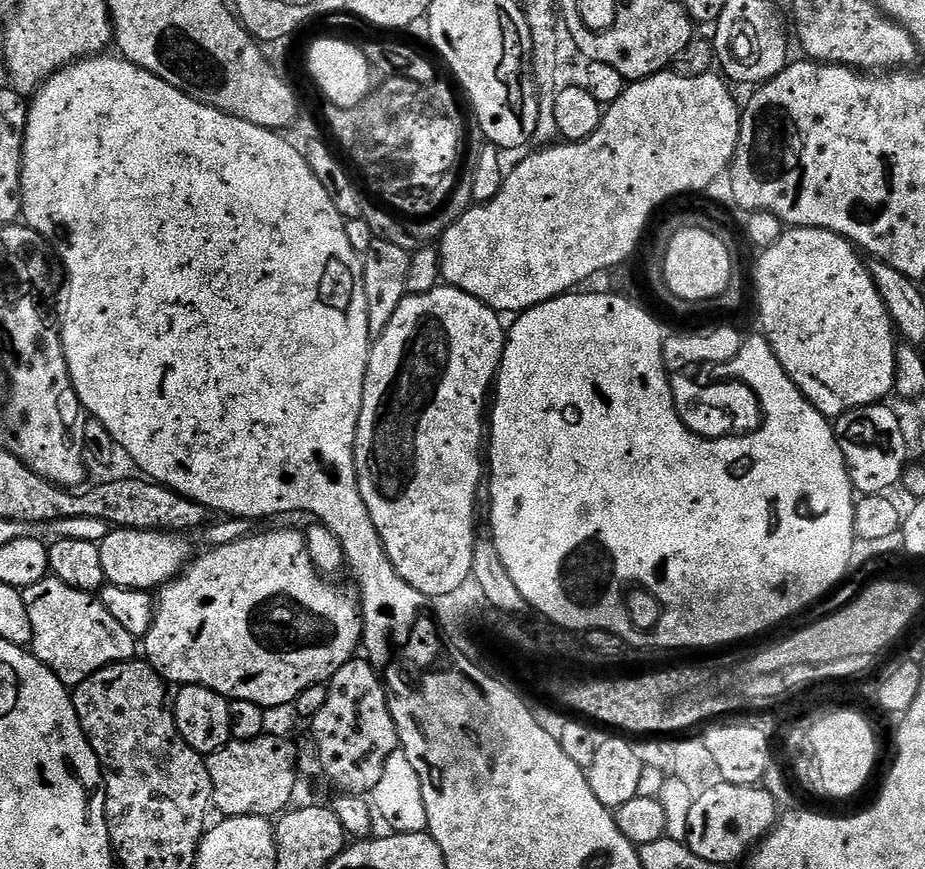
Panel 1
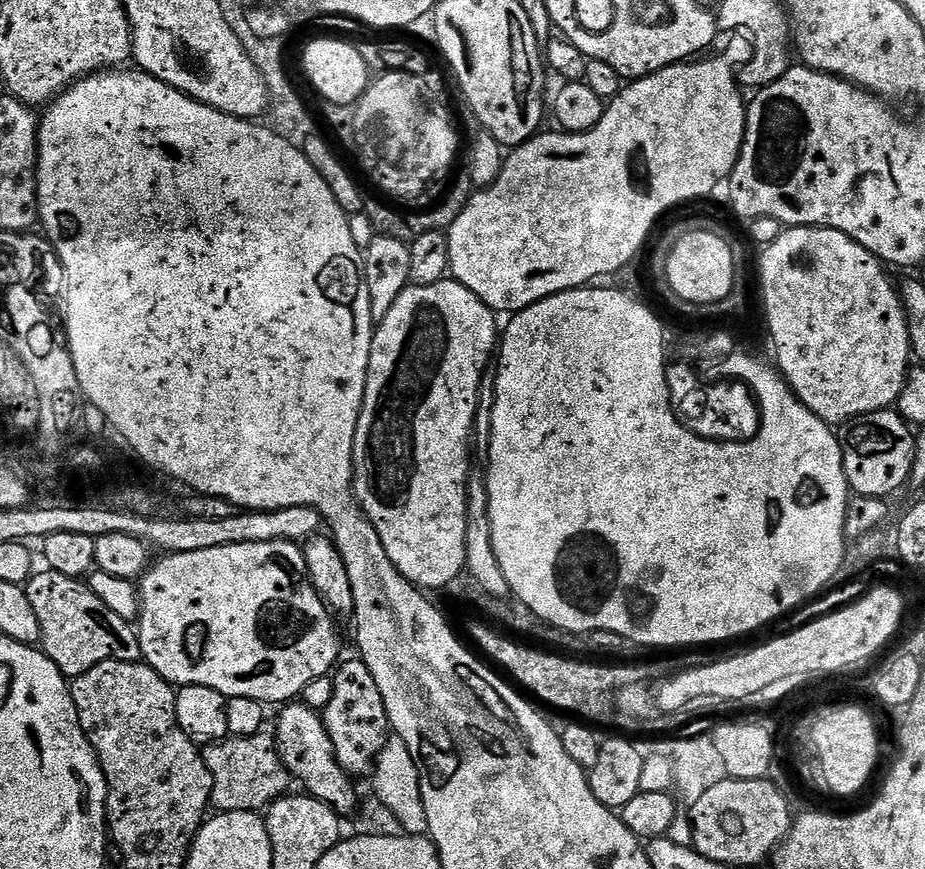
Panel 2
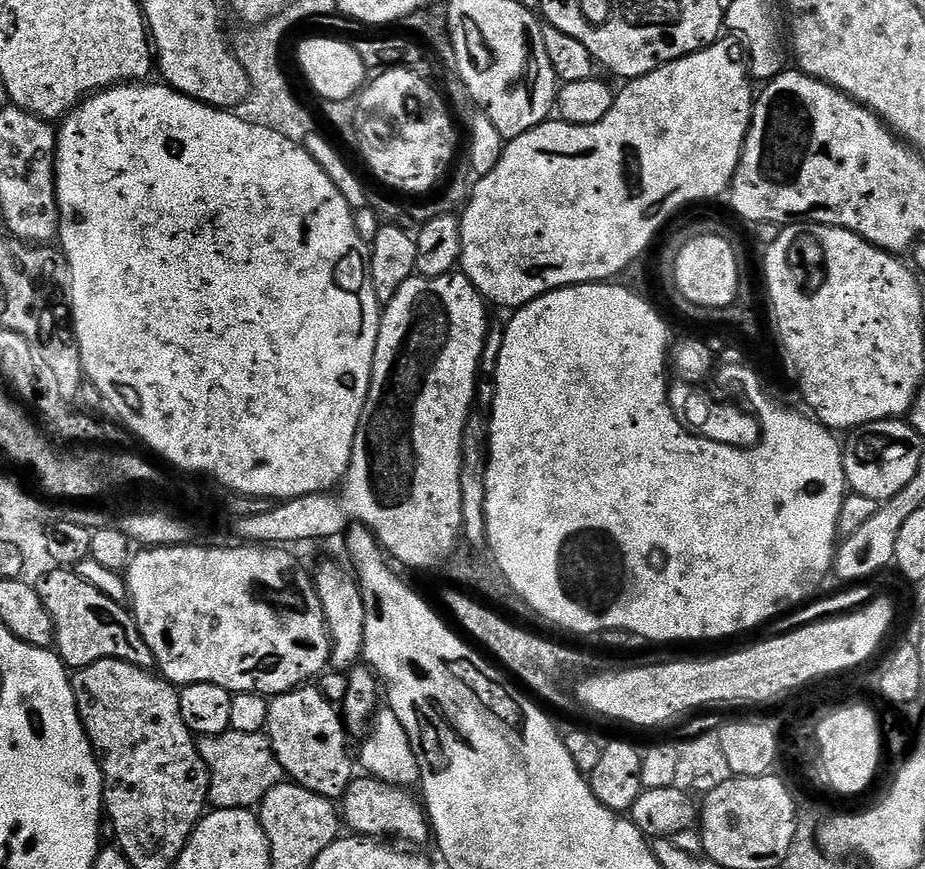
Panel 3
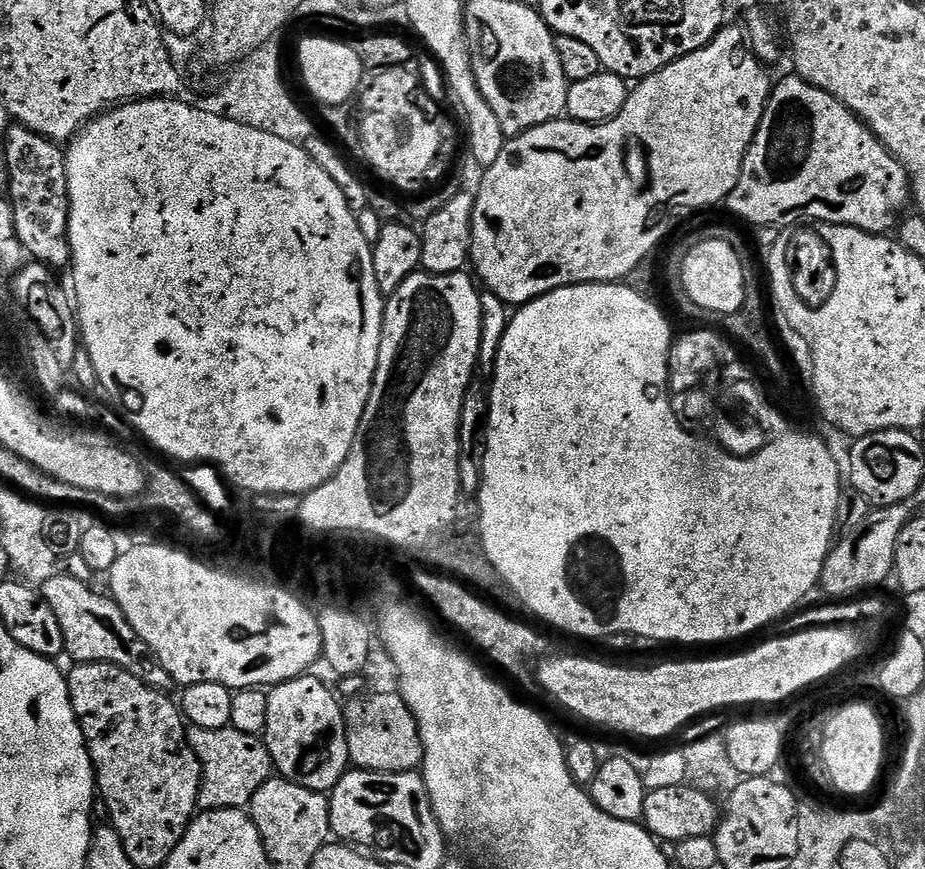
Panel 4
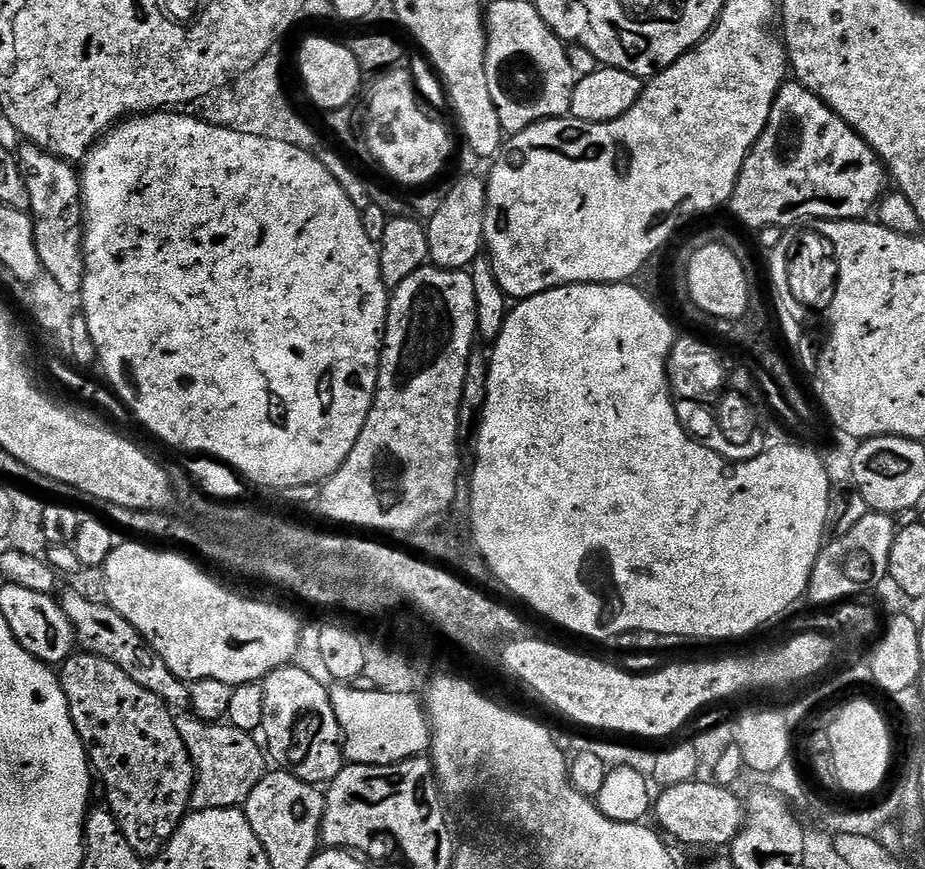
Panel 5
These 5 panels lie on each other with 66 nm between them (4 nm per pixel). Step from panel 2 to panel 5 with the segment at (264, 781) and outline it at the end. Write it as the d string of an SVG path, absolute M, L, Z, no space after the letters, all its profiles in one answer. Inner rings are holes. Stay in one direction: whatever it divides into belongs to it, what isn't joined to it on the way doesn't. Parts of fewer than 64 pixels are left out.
M192 714L177 715L176 725L192 759L192 765L196 768L191 811L240 808L246 798L250 798L250 790L258 786L266 771L266 752L261 741L253 733L238 730L230 723L209 722Z

